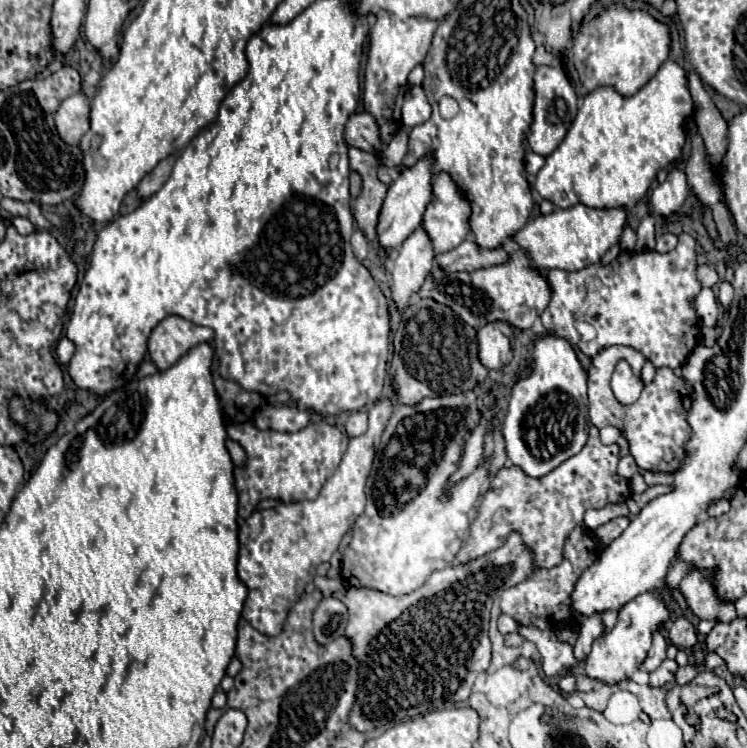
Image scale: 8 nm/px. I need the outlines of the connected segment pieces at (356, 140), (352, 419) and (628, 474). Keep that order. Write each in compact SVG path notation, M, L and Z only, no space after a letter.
M360 112L360 114L350 116L350 120L346 124L344 138L350 146L356 146L364 152L380 152L382 150L378 122L368 112Z
M352 412L346 420L346 434L352 436L362 436L368 428L368 416L366 412Z
M628 454L628 456L622 456L622 458L620 458L620 464L618 464L618 474L630 480L636 472L638 472L638 466L636 466L634 458L632 458L630 454Z

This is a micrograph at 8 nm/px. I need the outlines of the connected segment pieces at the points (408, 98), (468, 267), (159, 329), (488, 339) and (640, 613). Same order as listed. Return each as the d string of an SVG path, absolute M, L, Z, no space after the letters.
M410 86L404 96L402 122L404 126L418 126L430 118L430 104L420 86Z
M464 240L458 248L444 252L438 258L438 264L448 272L472 272L478 268L488 268L496 264L506 264L510 254L504 248L482 248L474 240Z
M170 314L154 326L148 338L150 360L160 368L170 368L182 354L200 342L212 342L214 330L198 326L182 316Z
M506 322L486 324L478 330L480 362L488 370L502 370L512 360L512 326Z
M646 592L642 596L636 596L634 600L630 600L628 604L624 604L620 608L620 616L618 616L616 626L610 632L606 632L604 636L600 636L598 640L594 640L592 652L586 658L584 672L590 678L598 678L606 684L616 684L620 680L630 678L638 670L642 660L646 658L650 642L652 642L652 634L656 630L660 630L660 626L668 618L670 618L670 608L666 606L666 602L658 594Z

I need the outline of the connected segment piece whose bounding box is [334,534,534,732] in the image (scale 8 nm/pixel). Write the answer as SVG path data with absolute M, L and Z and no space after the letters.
M512 534L498 550L470 560L464 566L448 566L434 572L422 588L416 588L406 596L390 596L372 588L342 588L334 592L334 596L348 606L350 620L346 636L352 640L354 656L360 660L358 694L350 712L350 724L360 732L368 732L382 724L394 724L438 710L444 702L468 700L476 676L486 672L490 666L488 612L492 608L492 600L496 600L502 590L526 580L532 572L532 552L522 544L518 534Z

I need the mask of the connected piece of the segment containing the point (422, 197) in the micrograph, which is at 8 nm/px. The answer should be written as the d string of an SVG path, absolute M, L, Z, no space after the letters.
M426 154L414 166L404 168L398 180L388 188L388 196L384 200L380 220L378 220L378 240L388 254L396 246L400 246L406 240L406 236L410 236L410 232L414 232L422 224L424 210L430 204L430 196L432 196L432 178L434 178L432 166L434 166L434 156Z

